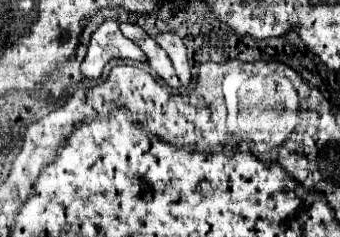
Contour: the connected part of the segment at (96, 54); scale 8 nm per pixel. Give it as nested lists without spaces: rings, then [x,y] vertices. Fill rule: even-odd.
[[[106,20],[90,38],[90,44],[88,44],[88,52],[86,52],[86,58],[80,66],[80,72],[84,78],[90,78],[90,80],[98,80],[104,66],[110,62],[110,60],[138,60],[138,62],[144,62],[146,56],[144,52],[132,44],[128,38],[122,36],[120,28],[118,28],[118,22],[114,20]]]

